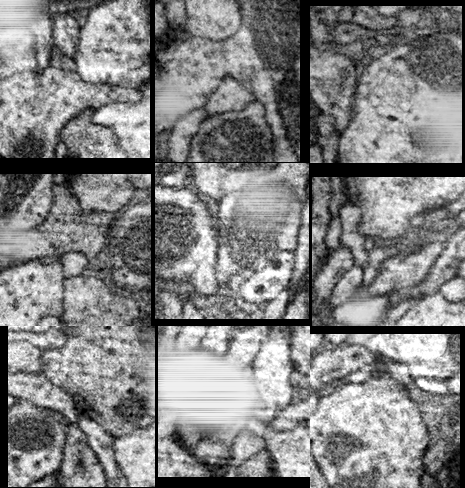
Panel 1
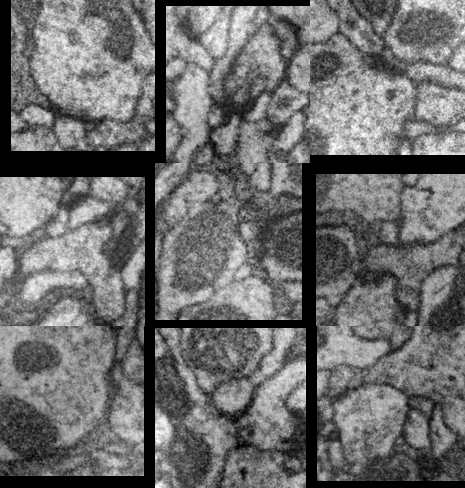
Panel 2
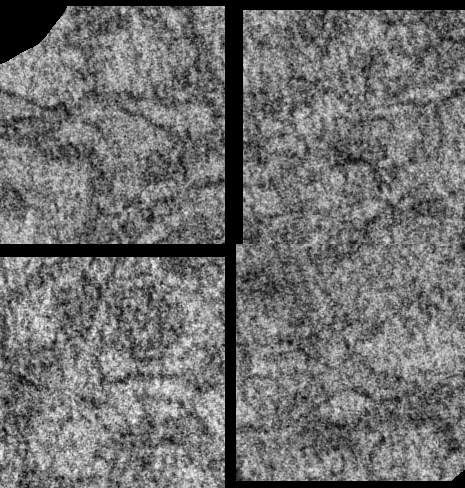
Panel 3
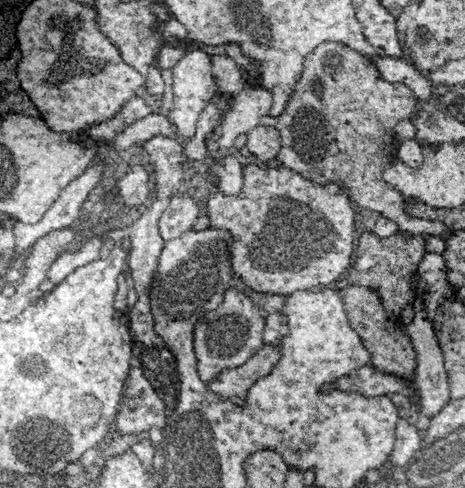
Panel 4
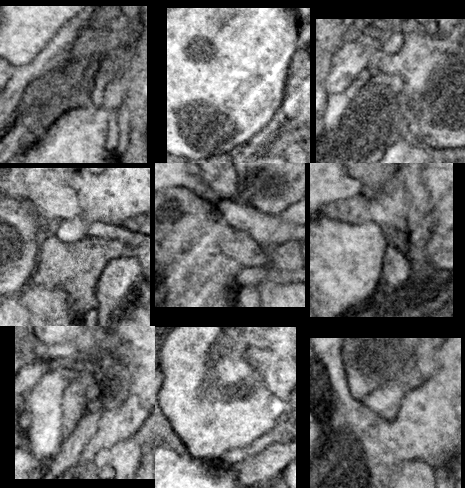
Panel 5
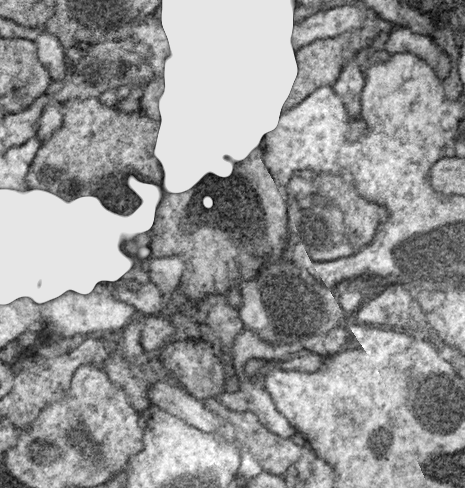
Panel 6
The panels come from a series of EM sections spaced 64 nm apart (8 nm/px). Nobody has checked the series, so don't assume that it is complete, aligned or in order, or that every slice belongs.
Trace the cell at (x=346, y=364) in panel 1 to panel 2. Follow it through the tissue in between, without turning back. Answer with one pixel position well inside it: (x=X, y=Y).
(x=112, y=134)

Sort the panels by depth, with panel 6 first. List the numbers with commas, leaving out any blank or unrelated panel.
6, 4, 5, 1, 2, 3

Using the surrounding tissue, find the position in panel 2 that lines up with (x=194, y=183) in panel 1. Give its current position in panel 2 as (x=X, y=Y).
(x=264, y=290)

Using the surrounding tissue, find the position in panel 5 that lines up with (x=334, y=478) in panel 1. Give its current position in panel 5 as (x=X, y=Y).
(x=251, y=354)

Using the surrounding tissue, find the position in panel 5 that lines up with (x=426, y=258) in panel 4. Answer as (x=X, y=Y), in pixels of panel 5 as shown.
(x=110, y=263)

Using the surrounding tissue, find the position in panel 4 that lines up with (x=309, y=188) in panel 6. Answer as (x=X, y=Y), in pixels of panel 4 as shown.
(x=268, y=332)

